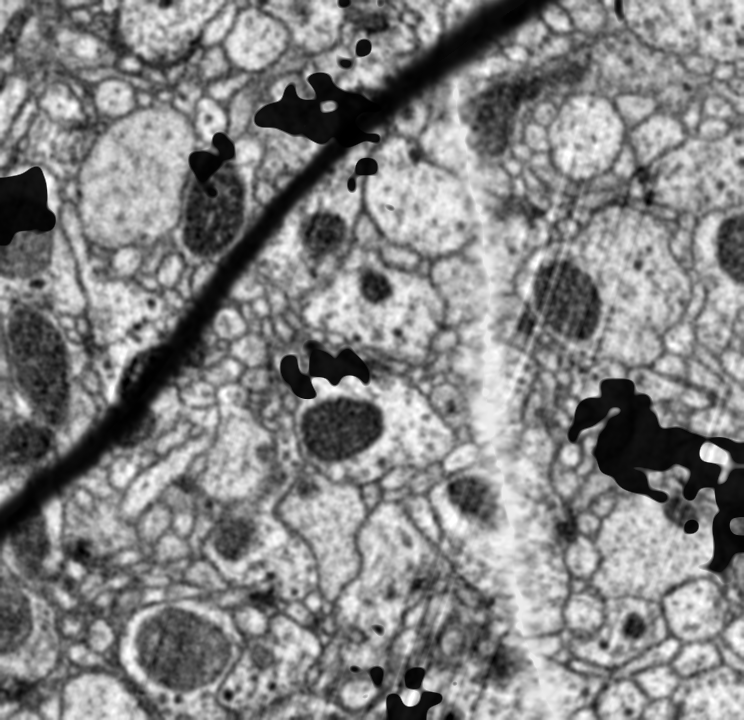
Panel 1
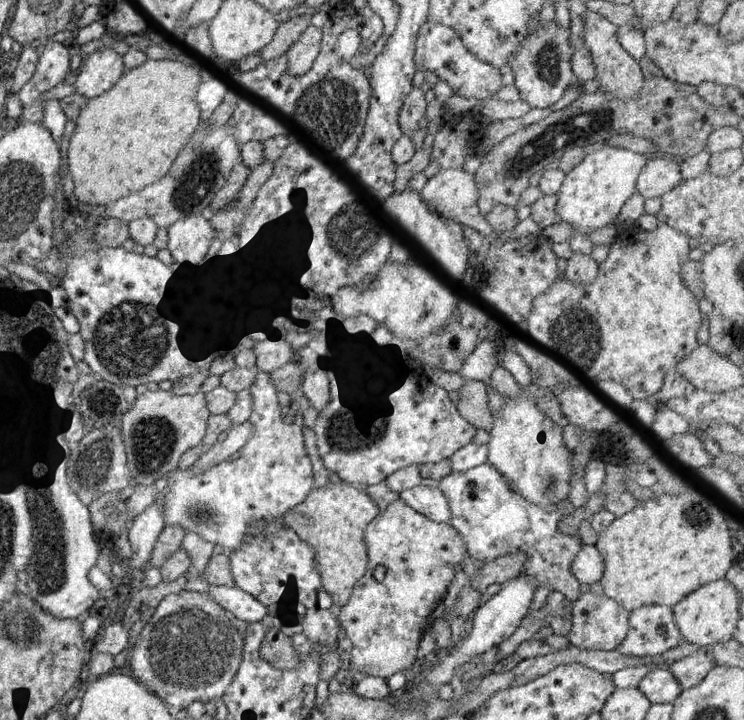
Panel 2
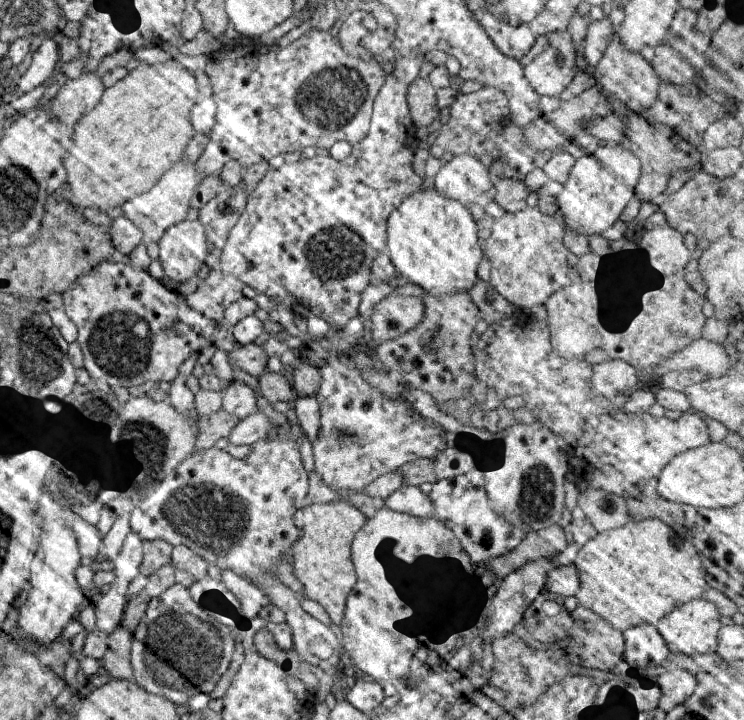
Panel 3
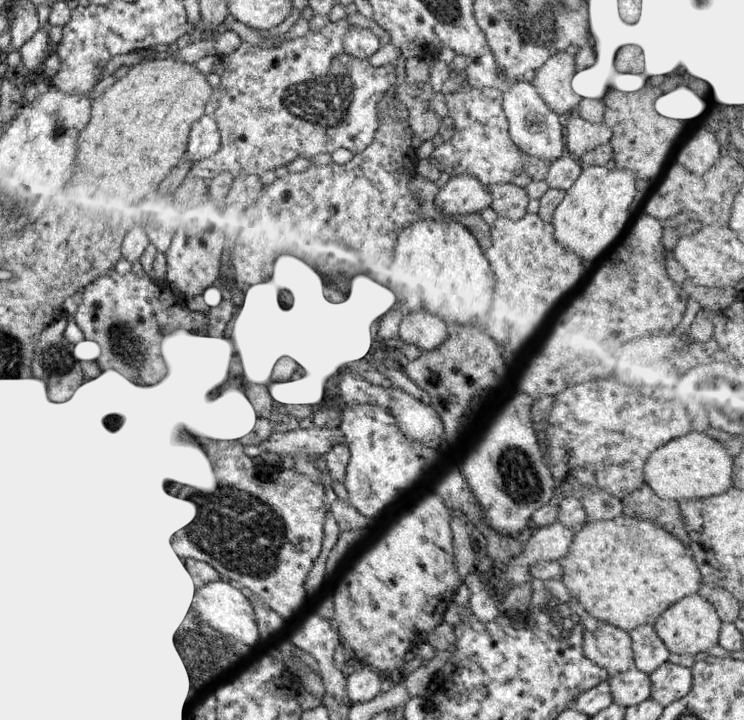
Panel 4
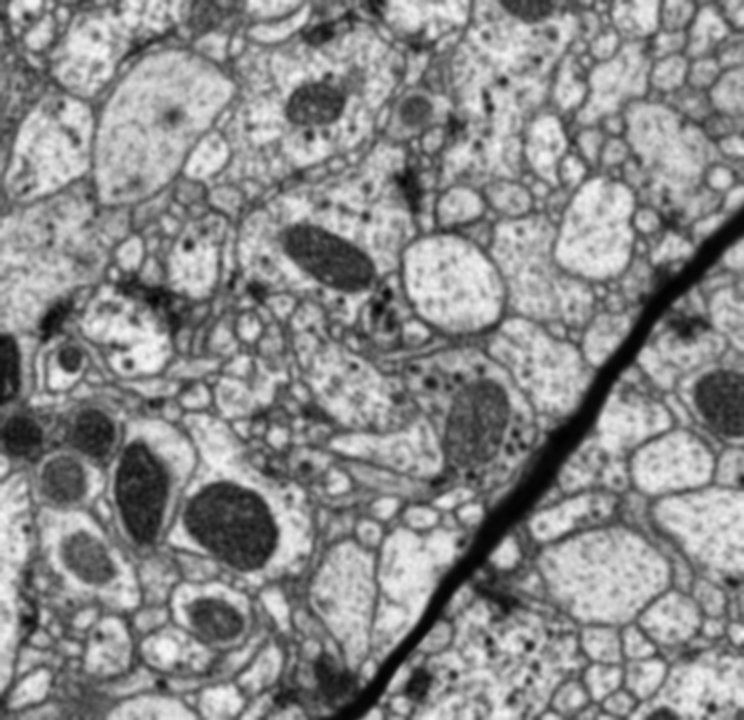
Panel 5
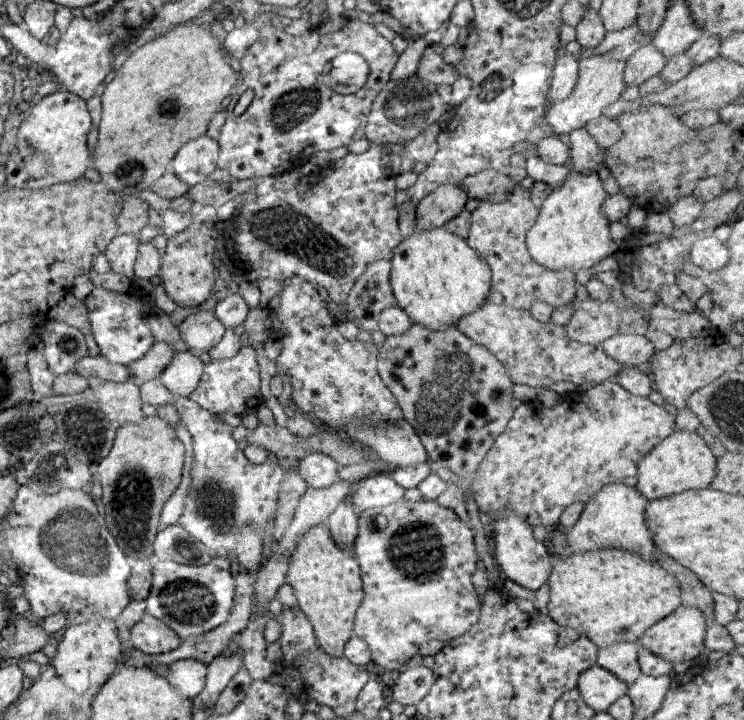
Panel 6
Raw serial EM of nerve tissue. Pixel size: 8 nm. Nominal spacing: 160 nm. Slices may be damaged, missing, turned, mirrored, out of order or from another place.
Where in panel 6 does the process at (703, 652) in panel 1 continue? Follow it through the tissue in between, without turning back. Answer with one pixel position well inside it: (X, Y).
(648, 694)

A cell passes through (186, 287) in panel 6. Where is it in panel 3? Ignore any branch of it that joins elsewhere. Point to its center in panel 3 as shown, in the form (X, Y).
(183, 249)

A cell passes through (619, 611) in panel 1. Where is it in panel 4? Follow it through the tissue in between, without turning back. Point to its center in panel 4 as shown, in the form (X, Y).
(650, 652)

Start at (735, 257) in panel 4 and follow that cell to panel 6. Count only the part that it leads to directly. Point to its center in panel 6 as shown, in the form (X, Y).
(711, 254)

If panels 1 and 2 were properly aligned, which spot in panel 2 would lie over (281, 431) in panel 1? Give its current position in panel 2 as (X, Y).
(301, 430)

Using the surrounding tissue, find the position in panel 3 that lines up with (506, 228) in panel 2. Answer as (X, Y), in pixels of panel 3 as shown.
(519, 212)

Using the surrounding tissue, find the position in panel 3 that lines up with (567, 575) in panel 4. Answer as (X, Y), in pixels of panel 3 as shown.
(571, 583)

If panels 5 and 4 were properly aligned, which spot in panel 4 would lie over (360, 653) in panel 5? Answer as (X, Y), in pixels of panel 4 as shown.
(326, 620)

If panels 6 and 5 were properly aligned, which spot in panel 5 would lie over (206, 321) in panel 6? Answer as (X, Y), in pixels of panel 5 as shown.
(216, 329)

